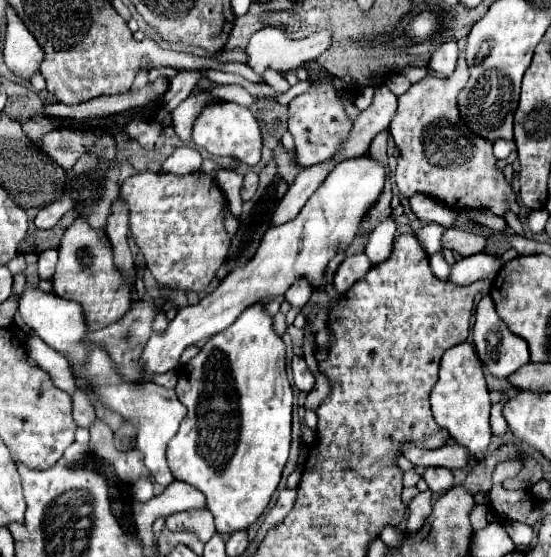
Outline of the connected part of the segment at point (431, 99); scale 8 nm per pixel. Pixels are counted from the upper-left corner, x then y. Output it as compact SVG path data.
M459 59L453 75L425 77L399 97L399 109L389 125L389 133L401 151L395 171L397 187L405 197L425 193L453 209L489 207L499 217L503 217L505 211L519 213L511 185L495 167L493 147L489 141L473 135L459 117L457 93L465 87L467 79L467 65Z

